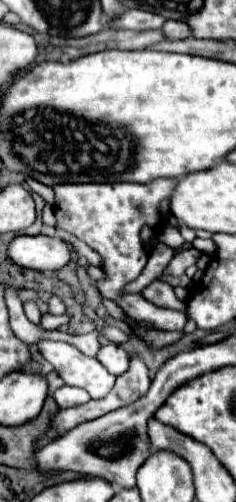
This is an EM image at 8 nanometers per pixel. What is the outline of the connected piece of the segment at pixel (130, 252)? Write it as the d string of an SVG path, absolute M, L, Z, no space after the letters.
M155 179L147 185L141 183L81 183L81 185L55 185L55 217L57 229L65 229L85 241L93 251L101 255L101 269L105 279L97 281L97 287L103 297L115 301L121 309L125 309L133 319L149 321L157 329L163 331L181 331L185 327L185 313L173 309L157 307L149 303L141 293L123 293L123 287L135 281L149 253L145 251L141 239L141 227L149 225L153 231L159 231L161 213L159 203L175 191L173 179Z

